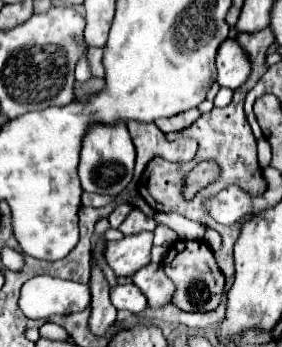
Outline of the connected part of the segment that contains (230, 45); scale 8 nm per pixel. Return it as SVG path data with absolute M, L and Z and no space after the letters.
M226 39L218 47L216 69L218 69L216 83L228 89L238 89L250 75L250 61L234 39Z

